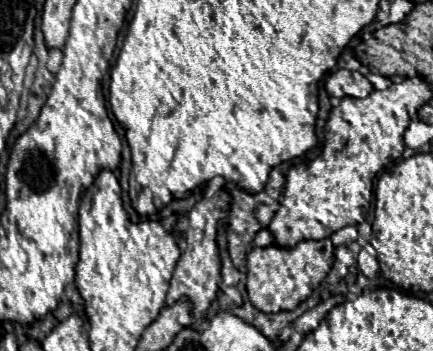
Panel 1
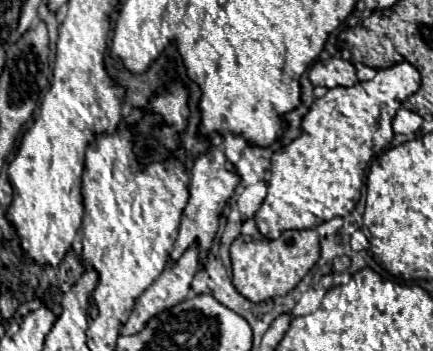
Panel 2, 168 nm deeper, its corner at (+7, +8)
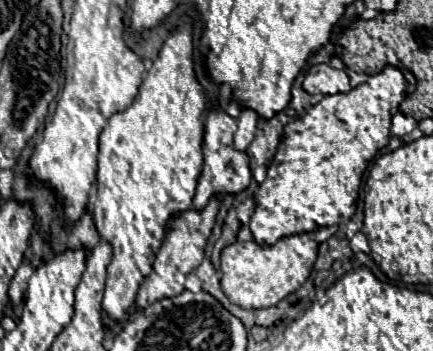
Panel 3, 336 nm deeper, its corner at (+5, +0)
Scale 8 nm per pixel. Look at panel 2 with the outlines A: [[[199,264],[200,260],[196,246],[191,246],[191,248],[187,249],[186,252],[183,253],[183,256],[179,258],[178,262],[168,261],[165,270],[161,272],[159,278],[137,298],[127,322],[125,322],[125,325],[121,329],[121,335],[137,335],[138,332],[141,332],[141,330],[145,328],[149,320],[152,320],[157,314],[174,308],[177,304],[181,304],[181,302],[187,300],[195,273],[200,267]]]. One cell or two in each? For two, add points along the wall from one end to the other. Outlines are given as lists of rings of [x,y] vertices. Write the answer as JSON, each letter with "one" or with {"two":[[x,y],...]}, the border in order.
{"A":"one"}

